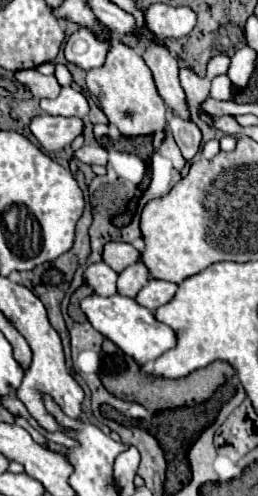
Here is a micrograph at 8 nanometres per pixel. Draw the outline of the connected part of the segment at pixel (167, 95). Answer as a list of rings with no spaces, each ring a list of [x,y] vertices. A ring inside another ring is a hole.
[[[146,40],[146,48],[140,54],[146,66],[152,70],[156,90],[160,98],[164,100],[164,104],[168,106],[168,110],[180,116],[182,120],[190,122],[190,110],[186,104],[186,96],[178,82],[178,70],[180,70],[178,60],[164,46],[152,44],[148,40]]]

